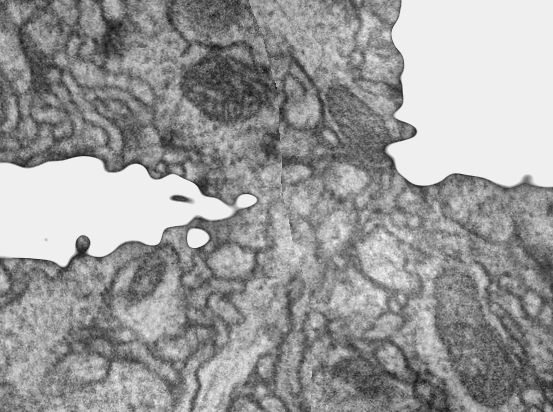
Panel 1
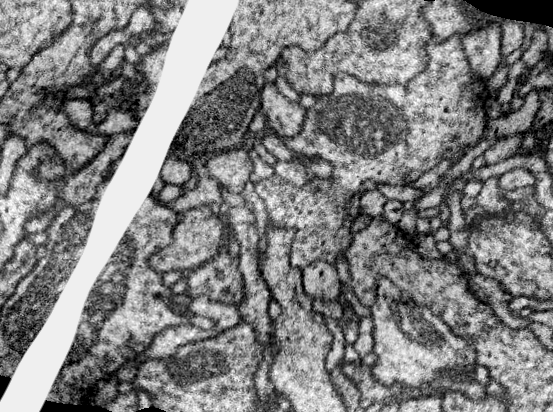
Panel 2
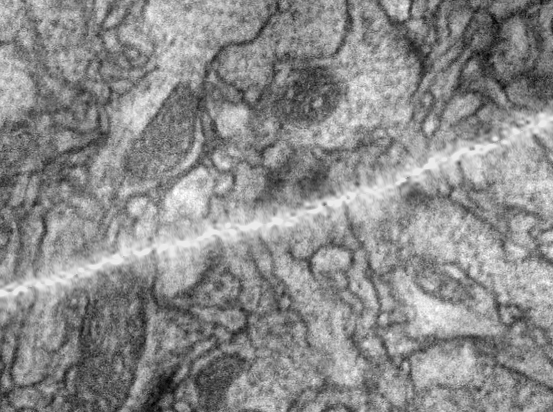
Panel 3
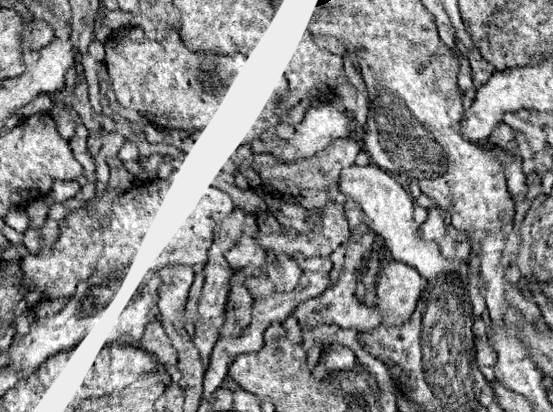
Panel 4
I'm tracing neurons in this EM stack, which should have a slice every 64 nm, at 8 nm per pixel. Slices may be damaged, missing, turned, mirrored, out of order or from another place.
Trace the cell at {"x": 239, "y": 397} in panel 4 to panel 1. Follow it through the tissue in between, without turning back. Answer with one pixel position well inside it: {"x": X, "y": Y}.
{"x": 274, "y": 411}

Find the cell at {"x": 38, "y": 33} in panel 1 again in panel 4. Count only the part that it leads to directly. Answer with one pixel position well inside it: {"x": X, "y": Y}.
{"x": 38, "y": 34}

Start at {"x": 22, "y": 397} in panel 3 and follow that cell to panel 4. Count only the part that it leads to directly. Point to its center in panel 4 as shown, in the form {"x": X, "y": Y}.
{"x": 520, "y": 409}

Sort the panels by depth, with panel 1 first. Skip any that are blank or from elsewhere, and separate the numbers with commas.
1, 2, 3, 4

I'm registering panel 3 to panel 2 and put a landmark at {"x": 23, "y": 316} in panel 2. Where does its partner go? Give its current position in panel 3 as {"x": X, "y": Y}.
{"x": 88, "y": 384}

